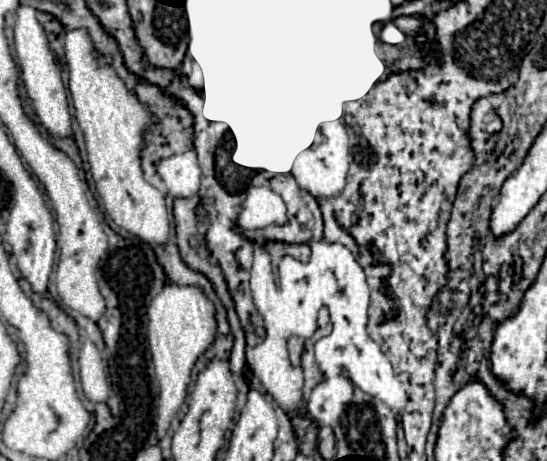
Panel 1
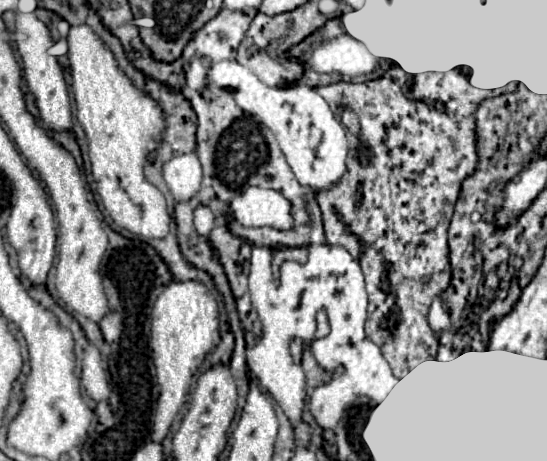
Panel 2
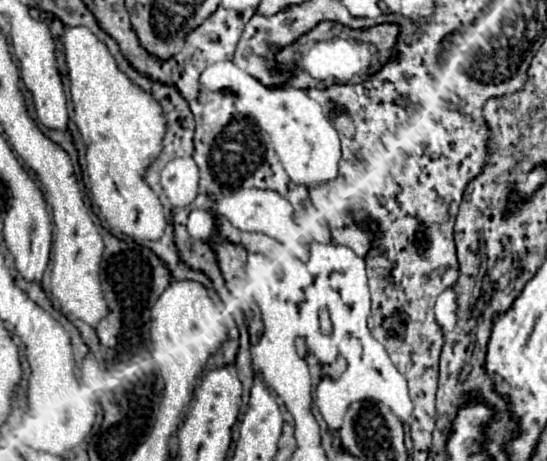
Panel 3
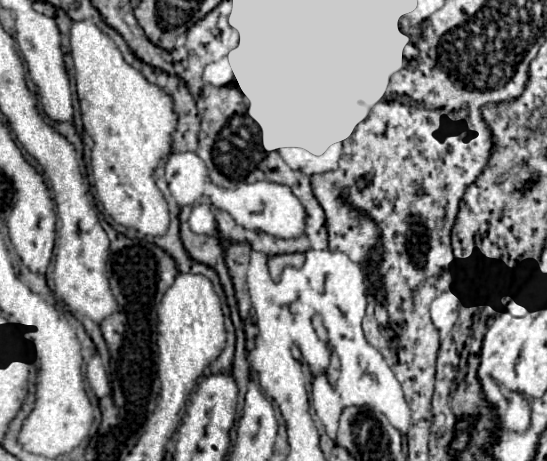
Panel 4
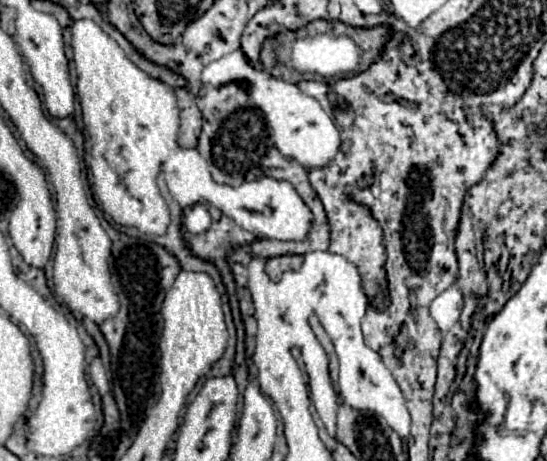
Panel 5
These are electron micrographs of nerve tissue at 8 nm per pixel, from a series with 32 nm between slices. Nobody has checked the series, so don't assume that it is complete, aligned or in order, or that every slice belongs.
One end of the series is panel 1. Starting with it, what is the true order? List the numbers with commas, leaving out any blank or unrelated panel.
1, 2, 3, 4, 5

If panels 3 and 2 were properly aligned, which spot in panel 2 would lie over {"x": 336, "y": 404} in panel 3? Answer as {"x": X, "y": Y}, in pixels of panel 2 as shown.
{"x": 332, "y": 408}

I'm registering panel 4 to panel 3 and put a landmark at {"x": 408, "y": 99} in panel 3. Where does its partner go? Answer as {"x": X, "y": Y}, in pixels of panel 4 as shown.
{"x": 412, "y": 95}

